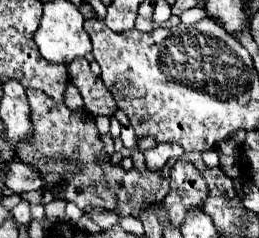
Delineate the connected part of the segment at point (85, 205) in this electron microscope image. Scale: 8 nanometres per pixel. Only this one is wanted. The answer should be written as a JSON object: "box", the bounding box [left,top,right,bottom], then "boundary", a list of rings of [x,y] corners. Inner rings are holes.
{"box":[16,90,172,218],"boundary":[[[26,90],[26,96],[28,96],[28,104],[30,104],[30,120],[32,120],[32,126],[34,126],[34,138],[38,138],[38,148],[30,148],[30,150],[16,150],[16,158],[18,160],[22,160],[24,164],[28,164],[28,166],[34,166],[36,168],[36,172],[42,176],[42,180],[44,180],[44,186],[42,186],[42,190],[44,192],[52,192],[54,194],[54,198],[60,198],[60,200],[66,200],[66,202],[74,202],[82,212],[102,212],[102,210],[108,210],[108,212],[116,212],[120,218],[128,218],[128,216],[132,216],[136,210],[144,210],[146,206],[150,206],[152,202],[158,202],[158,200],[162,200],[166,194],[168,194],[168,190],[170,190],[170,166],[172,166],[172,162],[168,164],[168,166],[164,166],[162,168],[162,172],[158,172],[158,174],[152,174],[152,172],[148,172],[148,170],[122,170],[122,168],[118,168],[118,166],[114,166],[112,162],[110,162],[110,158],[106,156],[104,158],[104,154],[102,154],[102,148],[104,148],[104,144],[102,144],[102,140],[100,140],[100,134],[98,134],[98,130],[96,130],[96,122],[94,122],[94,118],[92,118],[92,114],[90,112],[86,112],[84,108],[78,108],[78,110],[70,110],[70,108],[66,108],[66,104],[64,102],[56,102],[56,100],[52,100],[50,96],[46,98],[46,94],[44,92],[38,92],[38,90]],[[100,160],[106,160],[106,162],[110,162],[110,174],[106,174],[104,172],[104,168],[102,168],[102,164],[100,164]]]}

